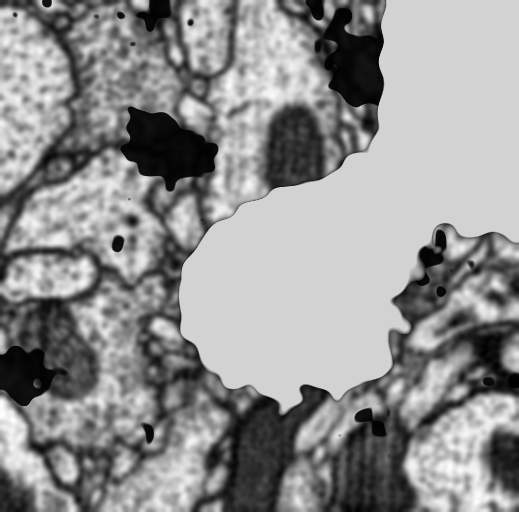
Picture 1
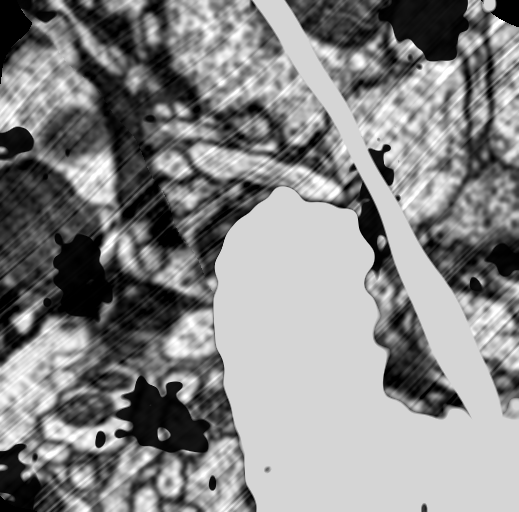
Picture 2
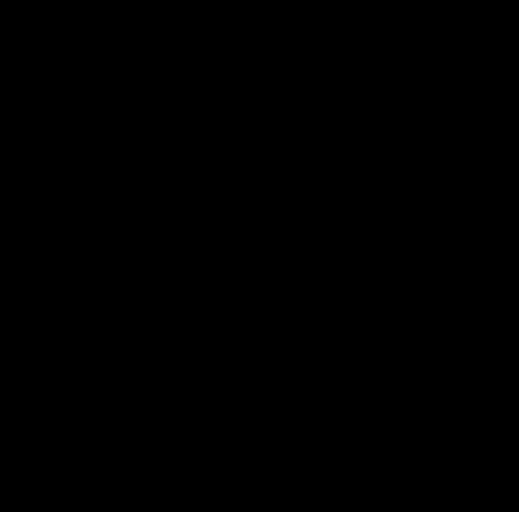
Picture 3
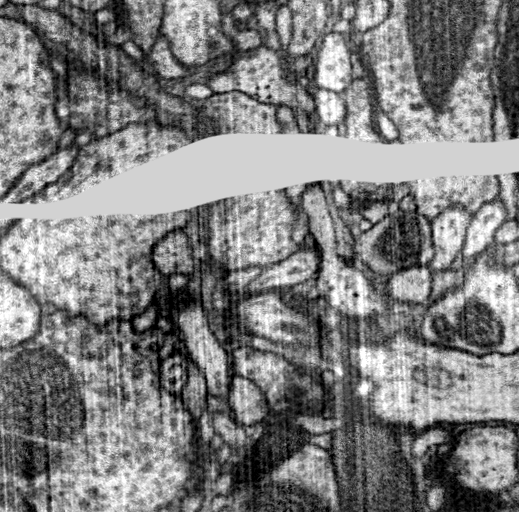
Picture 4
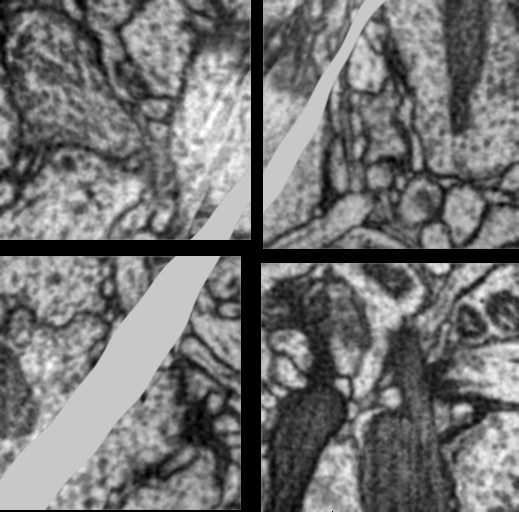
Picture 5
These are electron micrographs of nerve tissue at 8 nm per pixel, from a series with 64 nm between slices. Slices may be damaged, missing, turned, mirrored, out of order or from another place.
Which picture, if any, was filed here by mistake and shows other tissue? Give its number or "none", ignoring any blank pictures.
none

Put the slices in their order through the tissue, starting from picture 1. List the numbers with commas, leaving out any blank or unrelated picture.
1, 5, 2, 4

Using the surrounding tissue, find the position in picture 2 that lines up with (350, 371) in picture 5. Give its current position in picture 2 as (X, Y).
(149, 250)

